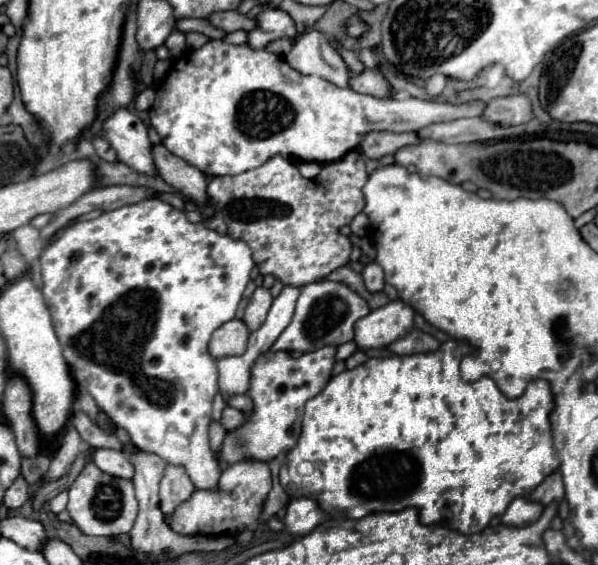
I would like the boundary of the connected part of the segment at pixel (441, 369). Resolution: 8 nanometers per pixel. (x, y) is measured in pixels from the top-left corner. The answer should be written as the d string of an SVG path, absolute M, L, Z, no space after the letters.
M447 340L447 342L443 342L441 346L439 346L439 350L437 352L421 352L421 354L413 354L413 356L387 356L387 358L369 358L365 364L361 364L361 366L357 366L357 368L353 368L353 370L345 370L345 372L341 372L341 374L337 374L337 376L333 376L331 380L329 380L329 384L323 388L323 392L321 394L317 394L315 398L311 398L307 404L305 404L305 416L303 416L303 428L301 428L301 436L299 436L299 440L297 440L297 444L285 454L285 462L283 462L283 466L281 466L281 472L279 472L279 480L281 480L281 486L285 488L285 492L287 492L287 496L289 498L303 498L303 496L309 496L309 498L315 498L317 502L319 502L319 506L327 512L327 514L331 514L333 518L363 518L363 516L369 516L369 514L375 514L375 512L399 512L399 510L405 510L405 508L417 508L419 510L419 518L421 518L421 522L423 524L445 524L447 528L457 528L459 532L465 532L465 534L475 534L475 532L481 532L487 524L489 524L489 520L493 518L493 516L499 516L499 514L503 514L505 512L505 508L509 506L509 502L513 500L513 498L517 498L517 496L527 496L533 488L537 488L549 474L553 474L555 470L557 470L557 466L559 466L559 460L555 458L557 454L555 454L555 448L553 448L553 438L549 436L549 428L551 428L551 424L549 424L549 412L553 412L553 408L555 408L555 402L553 402L553 392L551 392L551 386L549 386L549 382L547 380L531 380L529 384L527 384L527 388L525 388L525 392L519 396L519 398L507 398L497 386L495 386L495 382L489 378L489 376L483 376L483 378L479 378L477 382L463 382L461 380L461 376L459 376L459 362L467 356L467 354L473 354L475 352L475 348L469 344L469 342L465 342L465 340Z

